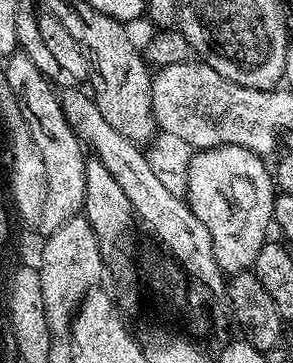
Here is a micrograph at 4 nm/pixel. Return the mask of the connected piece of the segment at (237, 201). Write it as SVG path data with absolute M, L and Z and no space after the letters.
M215 145L210 149L196 150L193 158L189 160L189 165L185 168L184 200L188 201L191 211L199 215L203 227L207 227L207 232L211 235L211 247L215 251L215 263L219 263L222 274L252 270L259 251L270 236L275 177L270 166L269 169L265 166L265 161L266 158L262 154L252 153L243 147Z

